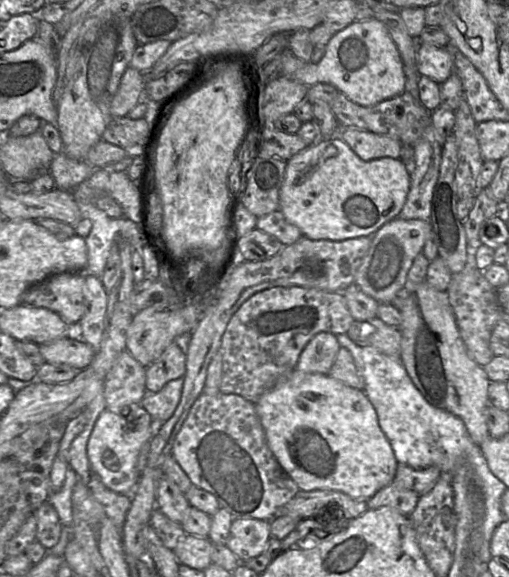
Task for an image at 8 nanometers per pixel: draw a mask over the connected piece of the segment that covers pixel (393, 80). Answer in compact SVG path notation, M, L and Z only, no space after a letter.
M376 18L354 21L335 33L318 63L297 58L288 48L281 53L282 75L308 87L327 83L351 101L370 107L405 91L404 65L385 25Z

